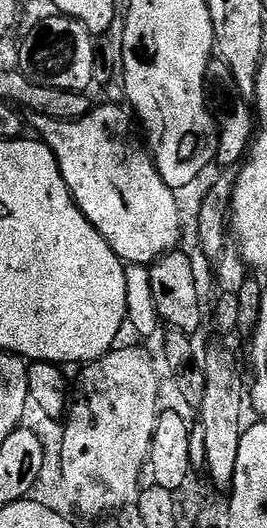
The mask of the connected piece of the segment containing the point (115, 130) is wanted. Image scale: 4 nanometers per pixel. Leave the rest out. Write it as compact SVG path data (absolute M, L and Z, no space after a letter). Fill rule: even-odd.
M105 102L102 103L102 105L103 106L96 105L92 107L91 112L81 117L79 120L51 119L45 115L34 115L32 117L33 126L37 130L36 135L53 150L55 156L58 158L59 169L62 172L62 177L65 178L66 185L69 186L75 204L82 210L82 213L85 214L87 220L94 225L95 229L109 242L111 248L118 254L119 259L128 265L149 266L155 263L164 253L174 251L180 245L183 233L181 204L176 191L170 188L164 179L161 178L150 151L146 148L142 139L140 137L138 139L136 134L132 132L131 120L133 124L133 118L130 111L126 107L116 103Z

